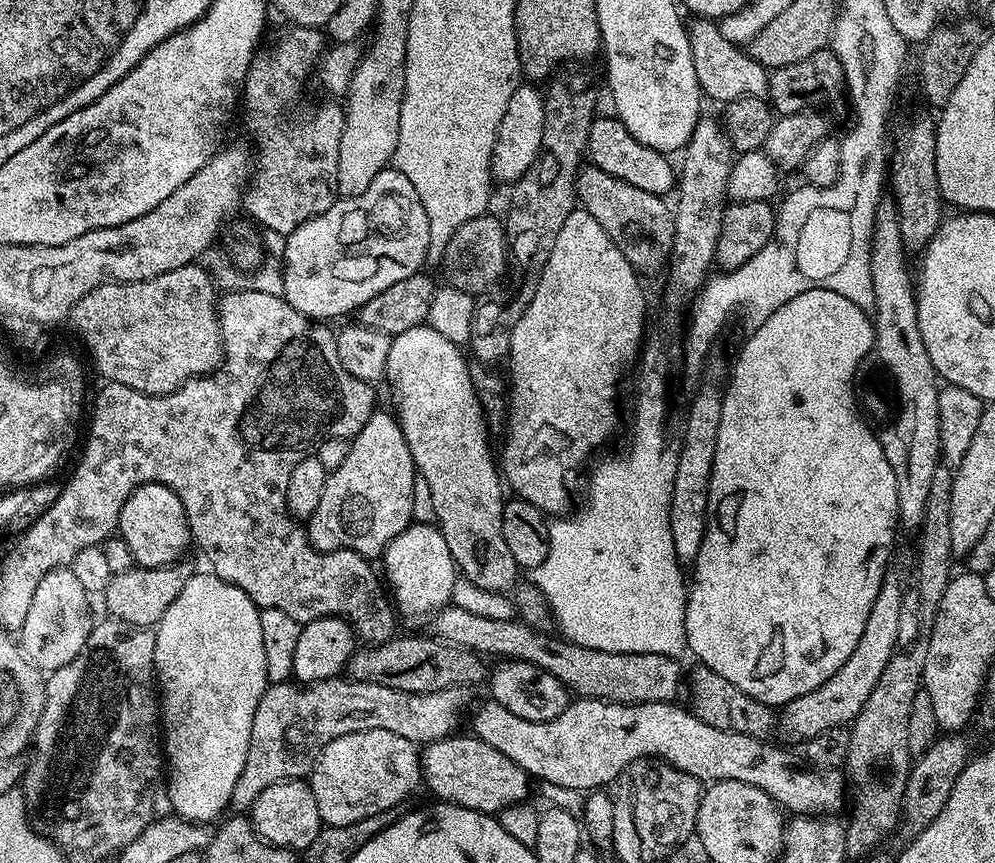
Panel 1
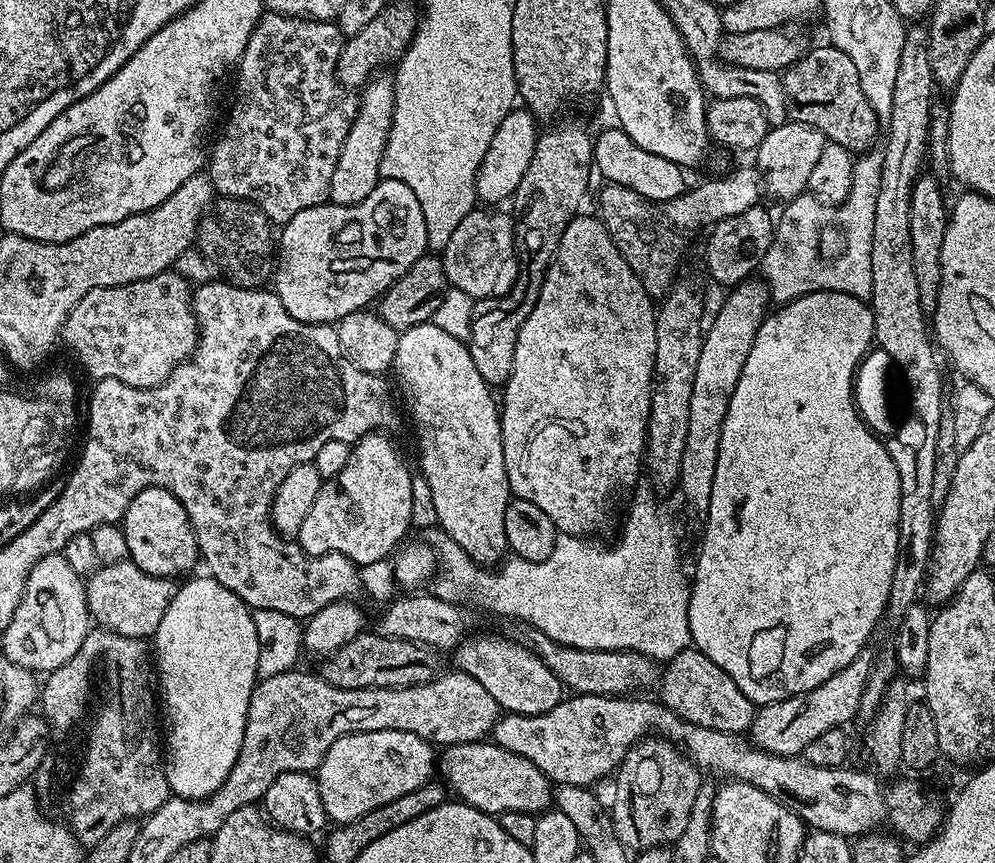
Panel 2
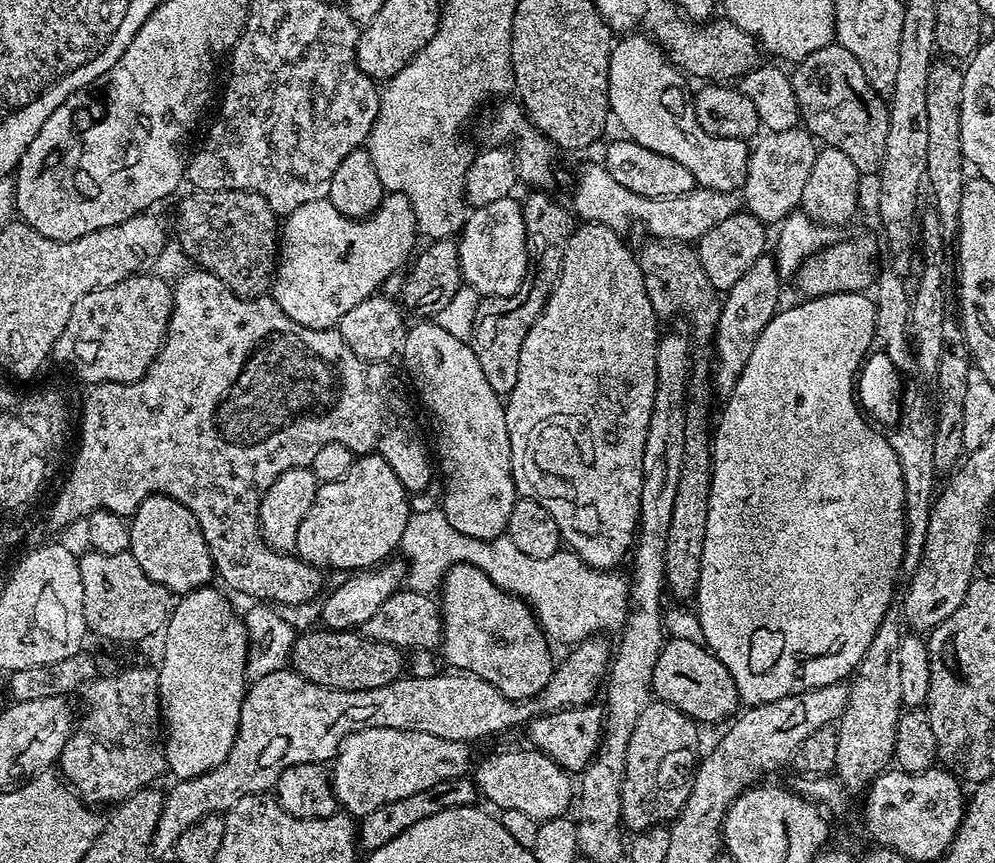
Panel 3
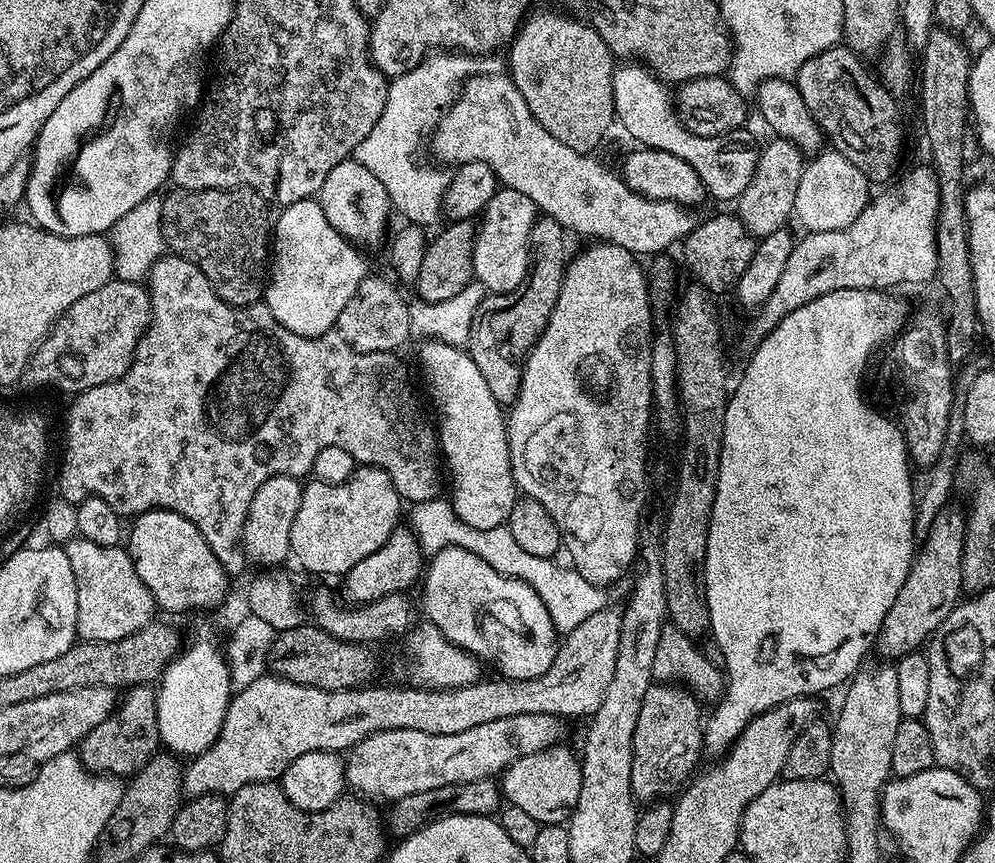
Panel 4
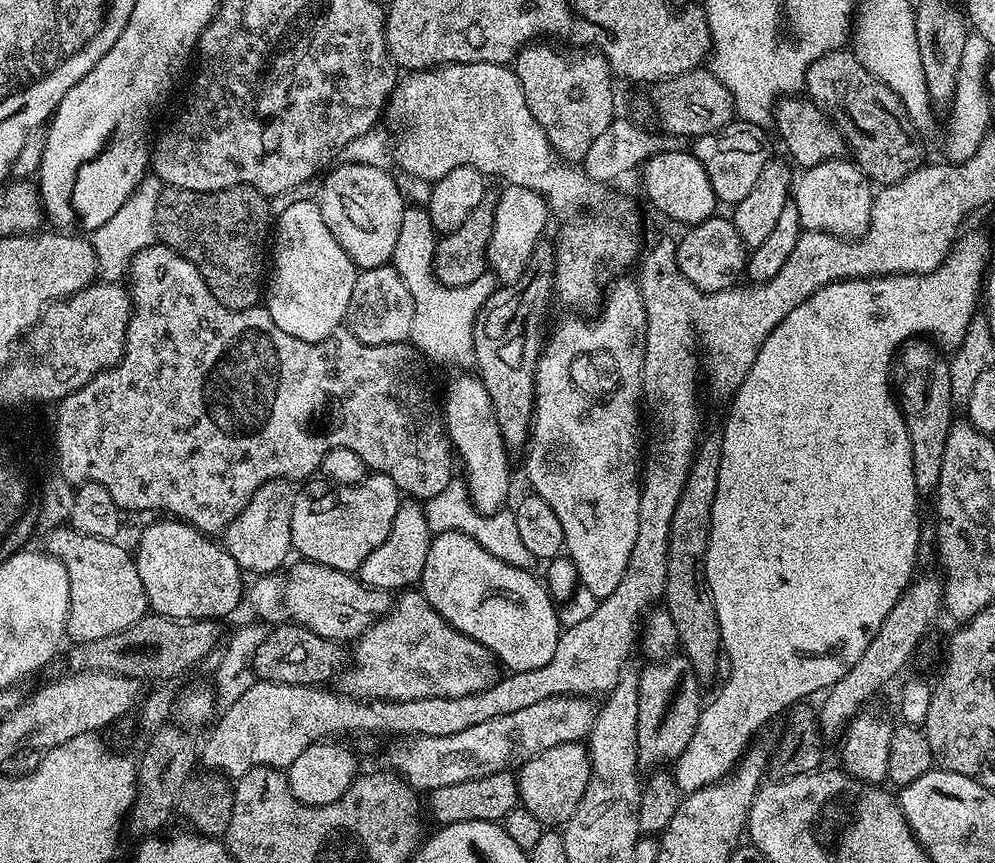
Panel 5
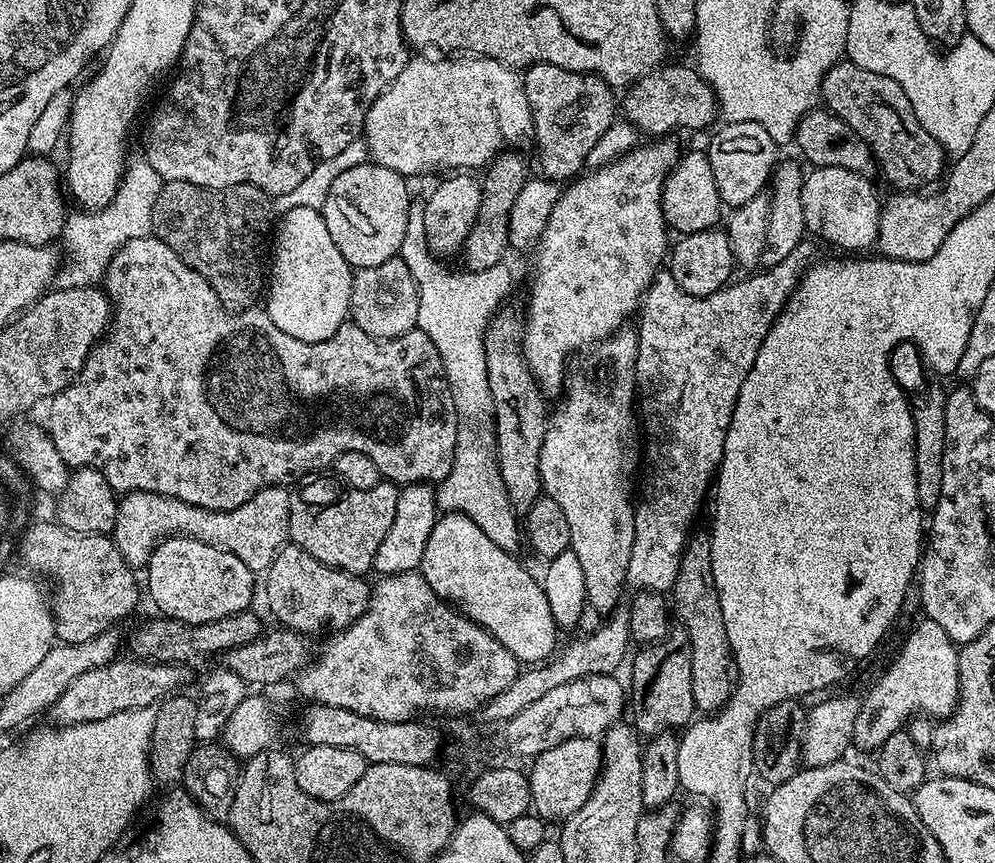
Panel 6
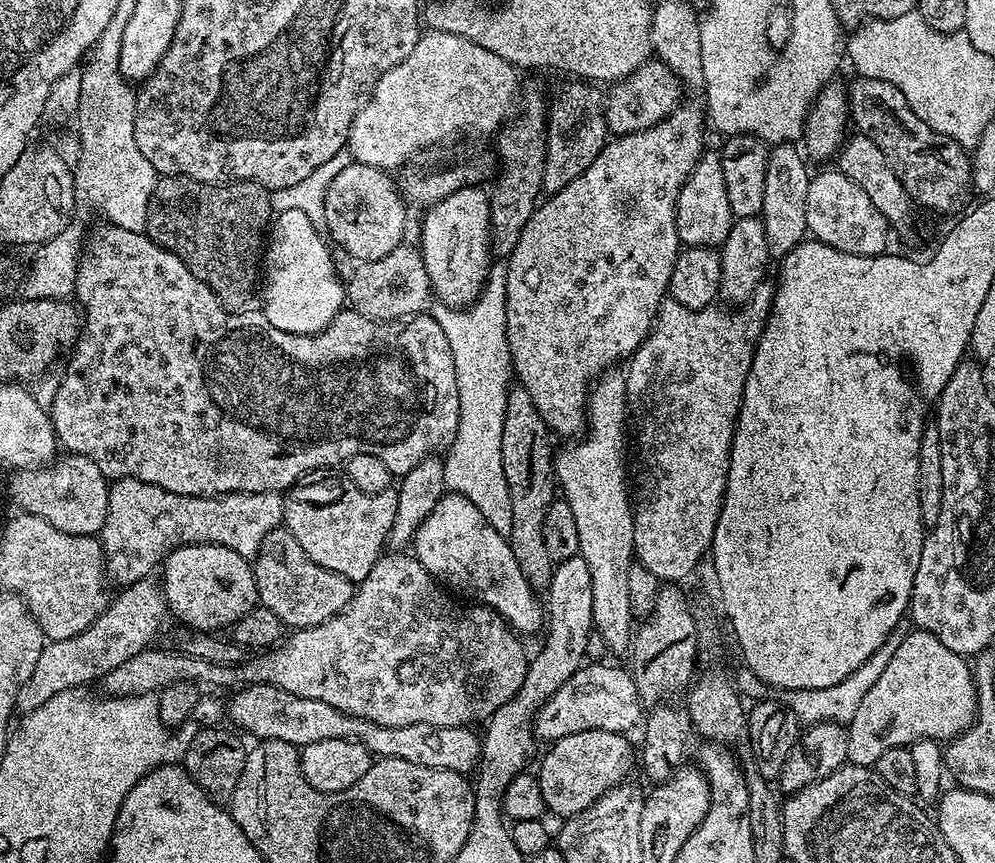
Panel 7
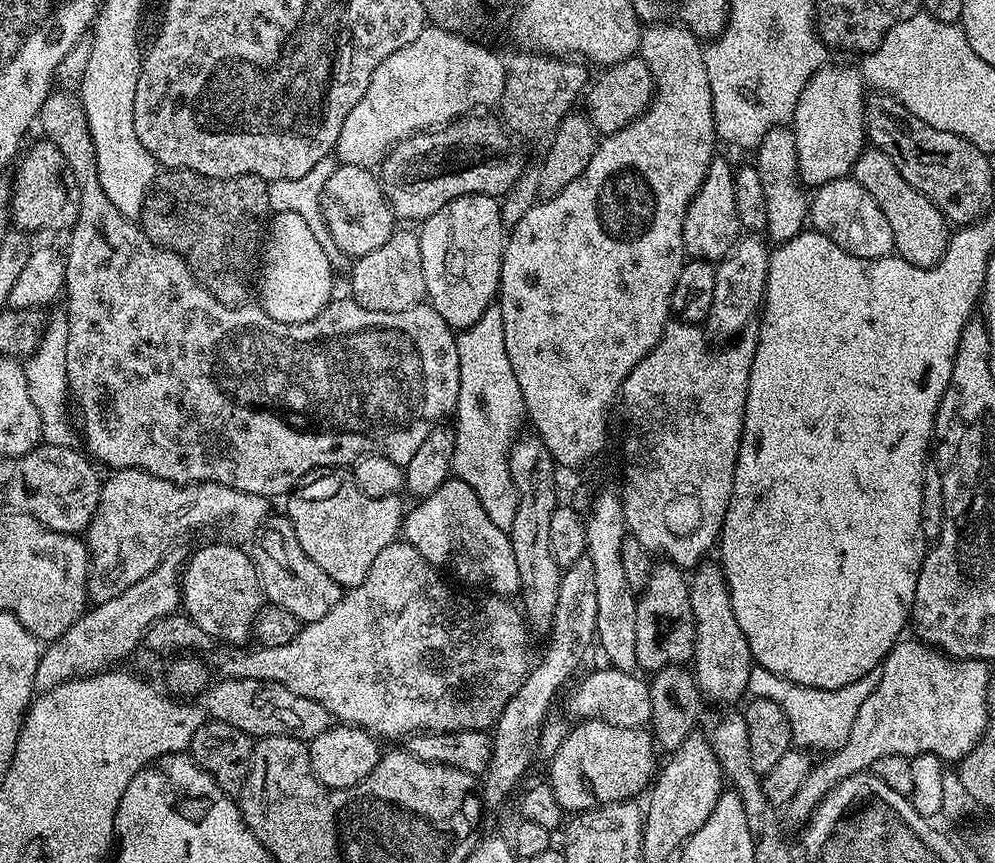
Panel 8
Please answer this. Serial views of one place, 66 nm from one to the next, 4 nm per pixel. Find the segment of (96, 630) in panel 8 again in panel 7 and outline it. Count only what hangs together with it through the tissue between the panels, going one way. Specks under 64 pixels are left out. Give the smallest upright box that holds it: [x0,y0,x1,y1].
[16,579,169,714]

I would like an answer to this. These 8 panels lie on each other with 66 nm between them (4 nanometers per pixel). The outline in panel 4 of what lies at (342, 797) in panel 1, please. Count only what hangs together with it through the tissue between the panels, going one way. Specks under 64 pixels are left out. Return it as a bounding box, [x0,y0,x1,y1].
[344,714,564,802]

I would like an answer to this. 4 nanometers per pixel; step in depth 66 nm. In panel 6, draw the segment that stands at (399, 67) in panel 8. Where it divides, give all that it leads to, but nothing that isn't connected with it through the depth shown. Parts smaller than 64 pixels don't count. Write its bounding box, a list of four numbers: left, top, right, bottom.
[362,54,534,178]

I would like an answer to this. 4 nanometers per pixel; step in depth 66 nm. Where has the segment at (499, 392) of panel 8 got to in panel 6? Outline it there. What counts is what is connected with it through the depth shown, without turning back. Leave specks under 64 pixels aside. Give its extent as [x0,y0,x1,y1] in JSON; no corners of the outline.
[416,288,522,553]

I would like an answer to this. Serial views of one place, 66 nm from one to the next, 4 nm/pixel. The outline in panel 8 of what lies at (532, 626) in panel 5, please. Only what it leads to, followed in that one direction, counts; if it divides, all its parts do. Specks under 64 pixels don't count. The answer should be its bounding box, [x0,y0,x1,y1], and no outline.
[402,478,520,598]

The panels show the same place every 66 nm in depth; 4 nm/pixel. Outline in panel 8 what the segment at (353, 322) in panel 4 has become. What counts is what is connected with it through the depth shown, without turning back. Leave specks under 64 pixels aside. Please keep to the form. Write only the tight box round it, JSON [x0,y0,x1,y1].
[351,231,426,312]

